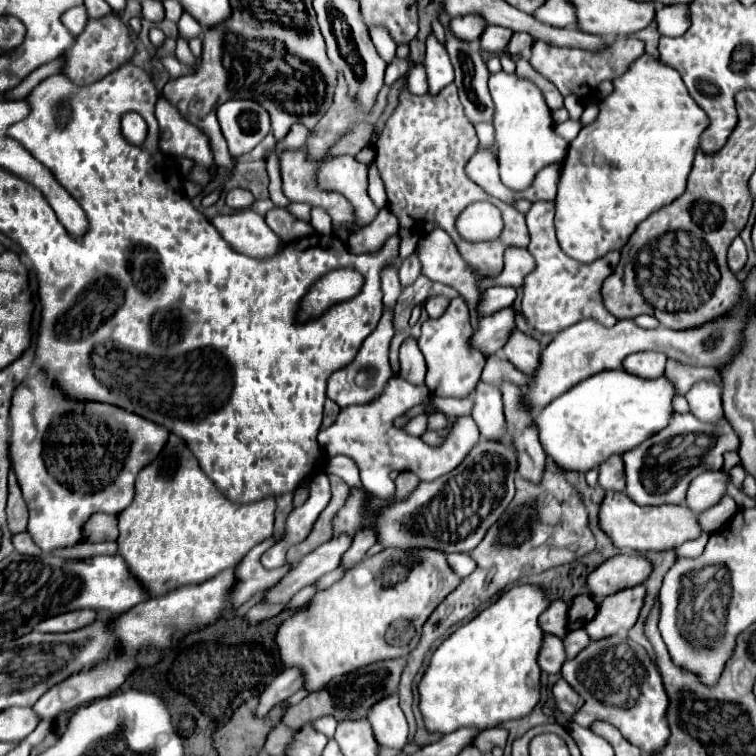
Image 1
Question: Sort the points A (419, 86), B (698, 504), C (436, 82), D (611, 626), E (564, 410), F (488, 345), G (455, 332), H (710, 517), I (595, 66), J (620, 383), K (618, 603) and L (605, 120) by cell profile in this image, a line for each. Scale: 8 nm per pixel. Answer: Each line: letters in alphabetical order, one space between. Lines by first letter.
A
B
C
D K
E J
F
G
H
I
L

